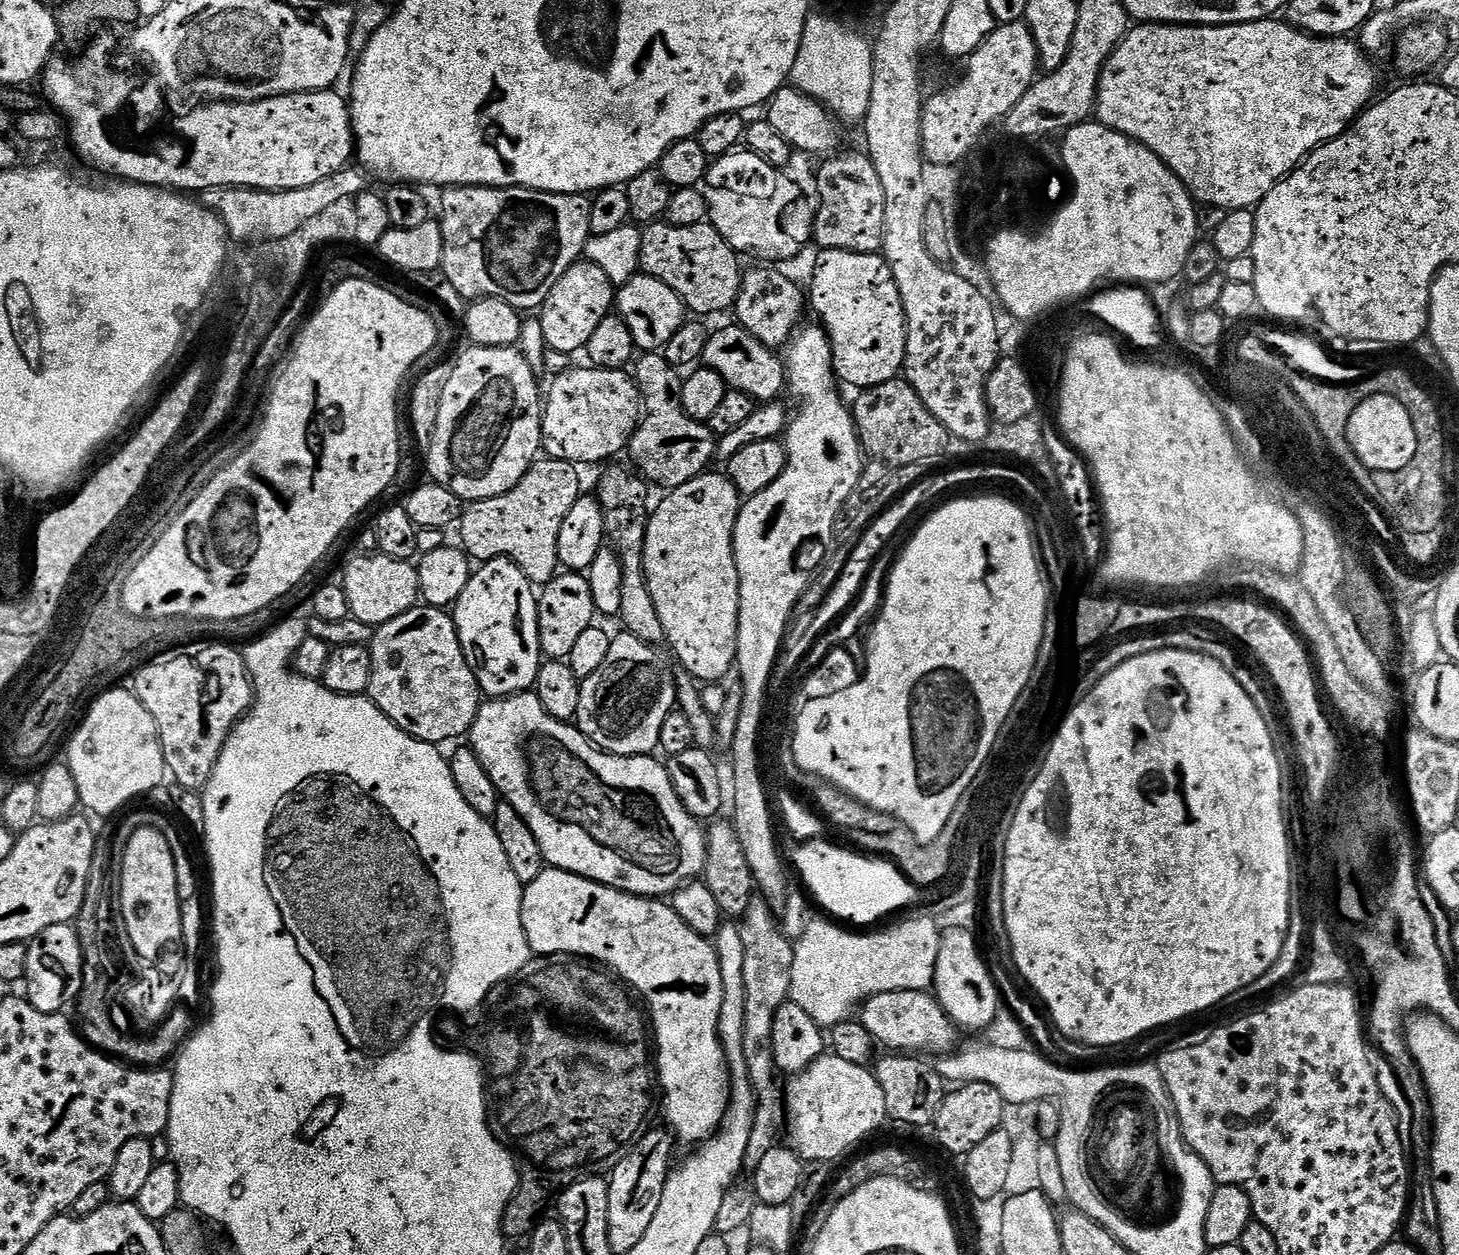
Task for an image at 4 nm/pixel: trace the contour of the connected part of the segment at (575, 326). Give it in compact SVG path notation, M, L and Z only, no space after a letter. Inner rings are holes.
M587 262L571 264L554 282L550 294L538 309L538 319L542 322L542 334L546 338L549 349L573 354L587 349L590 334L598 330L598 322L602 322L614 308L614 285L606 278L603 270Z

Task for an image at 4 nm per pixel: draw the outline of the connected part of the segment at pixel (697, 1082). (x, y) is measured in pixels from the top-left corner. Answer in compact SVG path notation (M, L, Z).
M546 866L534 878L534 882L524 885L524 897L522 898L522 930L526 934L526 942L533 950L533 953L540 958L587 958L589 961L601 960L604 964L609 964L613 968L611 971L629 989L637 988L644 995L646 1003L652 1007L650 1012L650 1028L654 1033L654 1044L660 1049L654 1052L654 1068L658 1073L658 1084L664 1087L664 1116L668 1119L670 1127L676 1131L675 1139L681 1140L684 1144L699 1145L708 1139L719 1129L720 1123L724 1120L724 1111L728 1108L728 1098L730 1095L730 1073L726 1067L724 1058L724 1048L720 1045L720 1031L718 1028L718 1014L722 1010L722 970L718 966L718 954L716 945L709 937L699 936L678 914L672 909L671 903L660 898L649 898L647 896L635 896L629 892L623 892L617 888L608 888L605 884L599 884L593 880L582 878L578 874L570 874L561 868Z

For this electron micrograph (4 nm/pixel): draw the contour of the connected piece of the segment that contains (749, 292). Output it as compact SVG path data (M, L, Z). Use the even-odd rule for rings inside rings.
M756 266L743 273L734 305L735 323L746 329L758 342L773 350L780 350L791 340L801 323L800 314L806 306L806 296L784 272L775 272L772 266ZM800 320L800 321L799 321Z

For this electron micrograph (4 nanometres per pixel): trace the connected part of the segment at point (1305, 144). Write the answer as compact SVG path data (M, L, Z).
M1280 18L1255 20L1245 24L1214 24L1211 26L1185 26L1182 24L1141 23L1133 27L1112 51L1110 59L1100 70L1100 84L1096 87L1096 107L1094 116L1099 123L1114 128L1131 140L1144 144L1187 186L1193 201L1201 205L1212 205L1227 210L1234 208L1255 209L1256 205L1274 190L1280 180L1291 174L1299 164L1303 164L1316 148L1321 148L1328 140L1333 140L1347 132L1356 117L1373 103L1376 92L1376 72L1363 48L1355 39L1342 36L1321 38L1293 28Z

